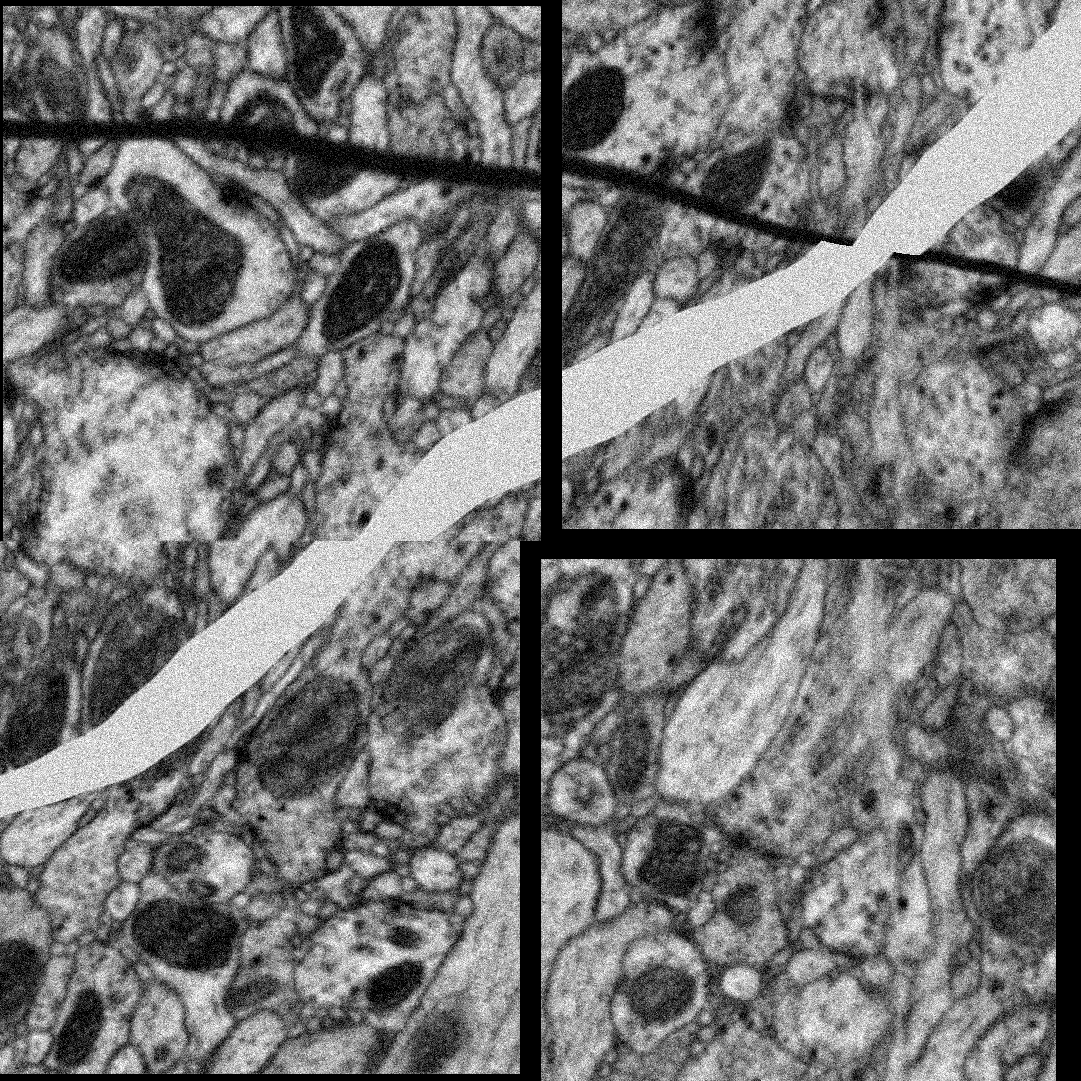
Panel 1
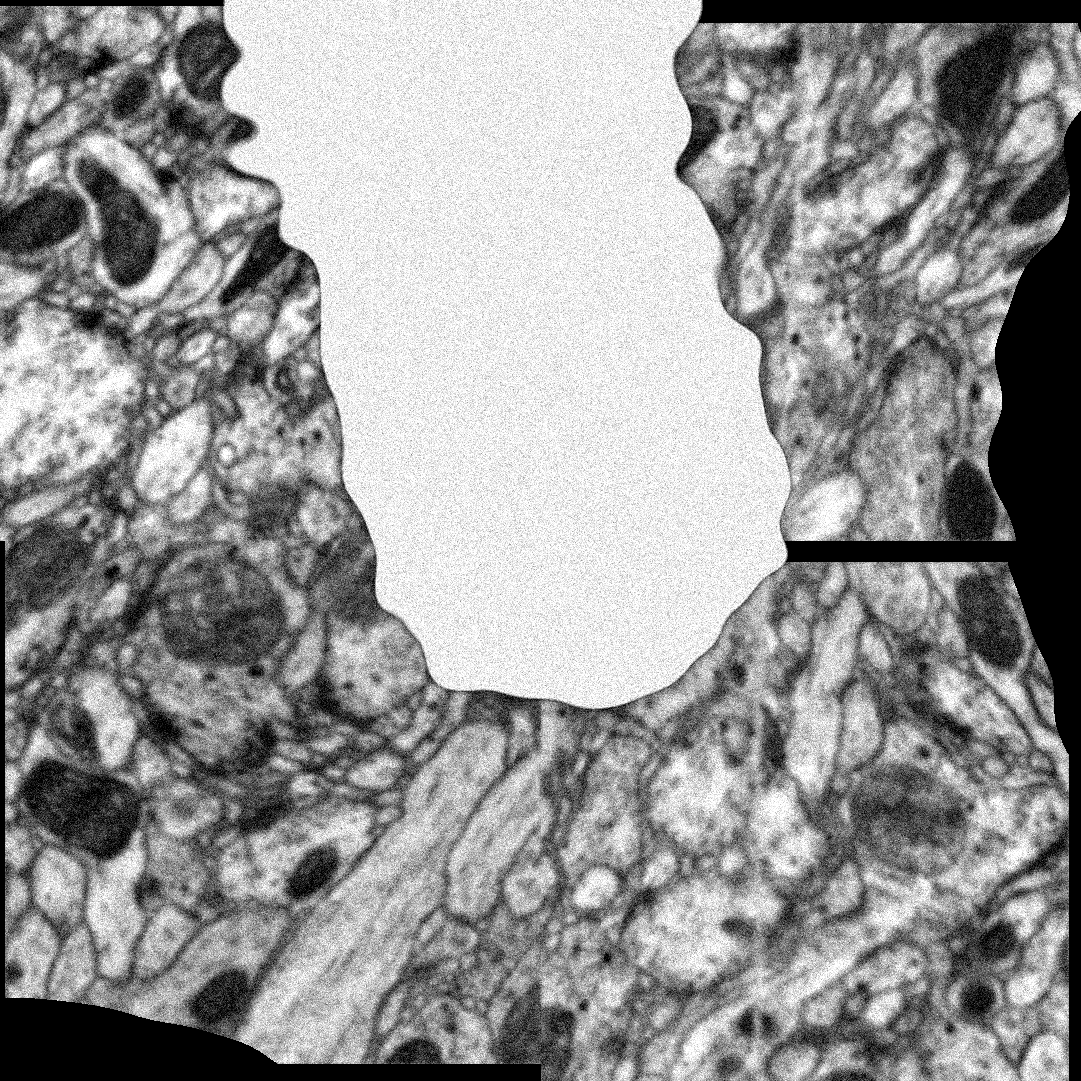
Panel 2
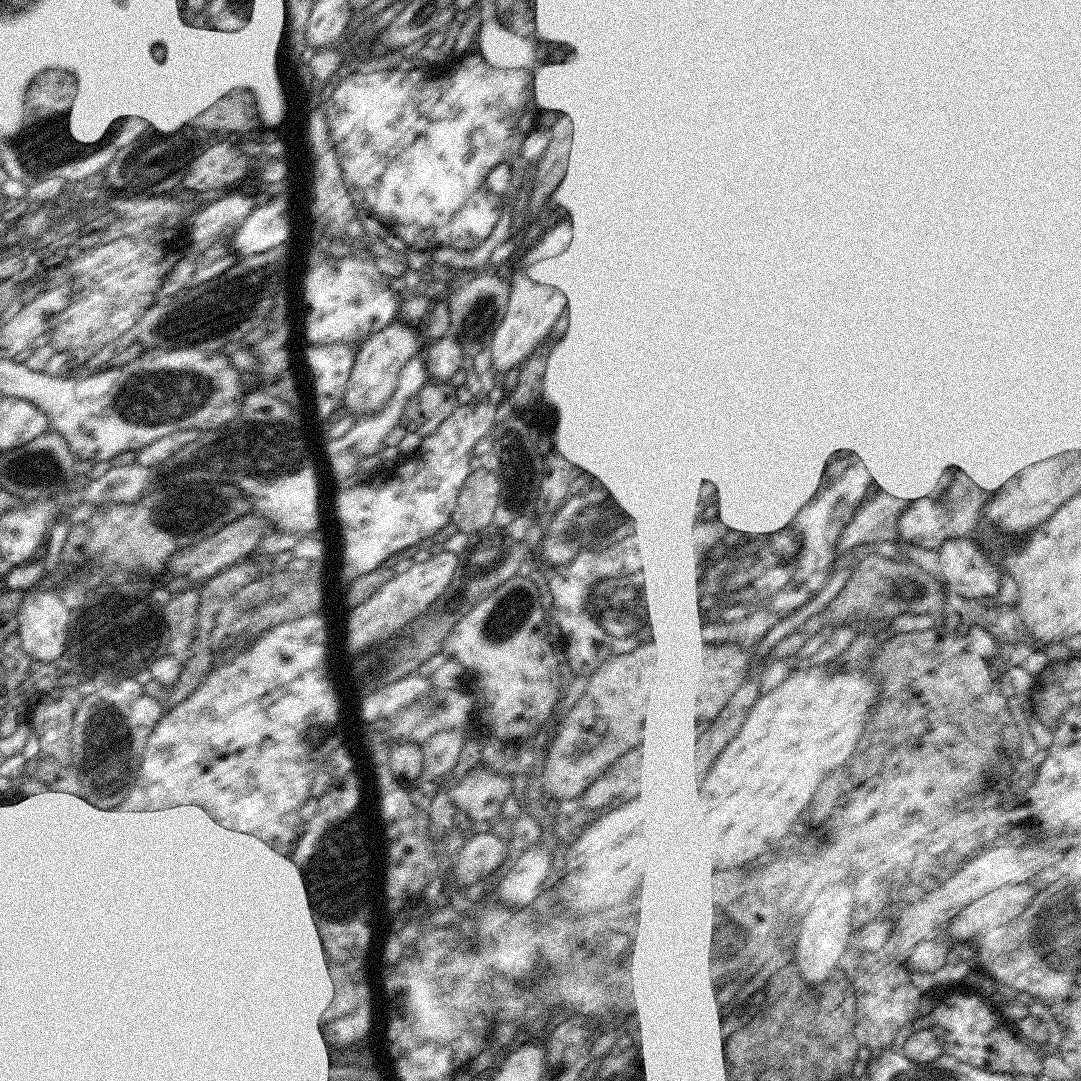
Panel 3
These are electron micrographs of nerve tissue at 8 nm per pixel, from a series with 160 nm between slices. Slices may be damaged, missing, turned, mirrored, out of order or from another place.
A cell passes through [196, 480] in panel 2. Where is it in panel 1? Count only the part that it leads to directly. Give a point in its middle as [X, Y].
[267, 573]

